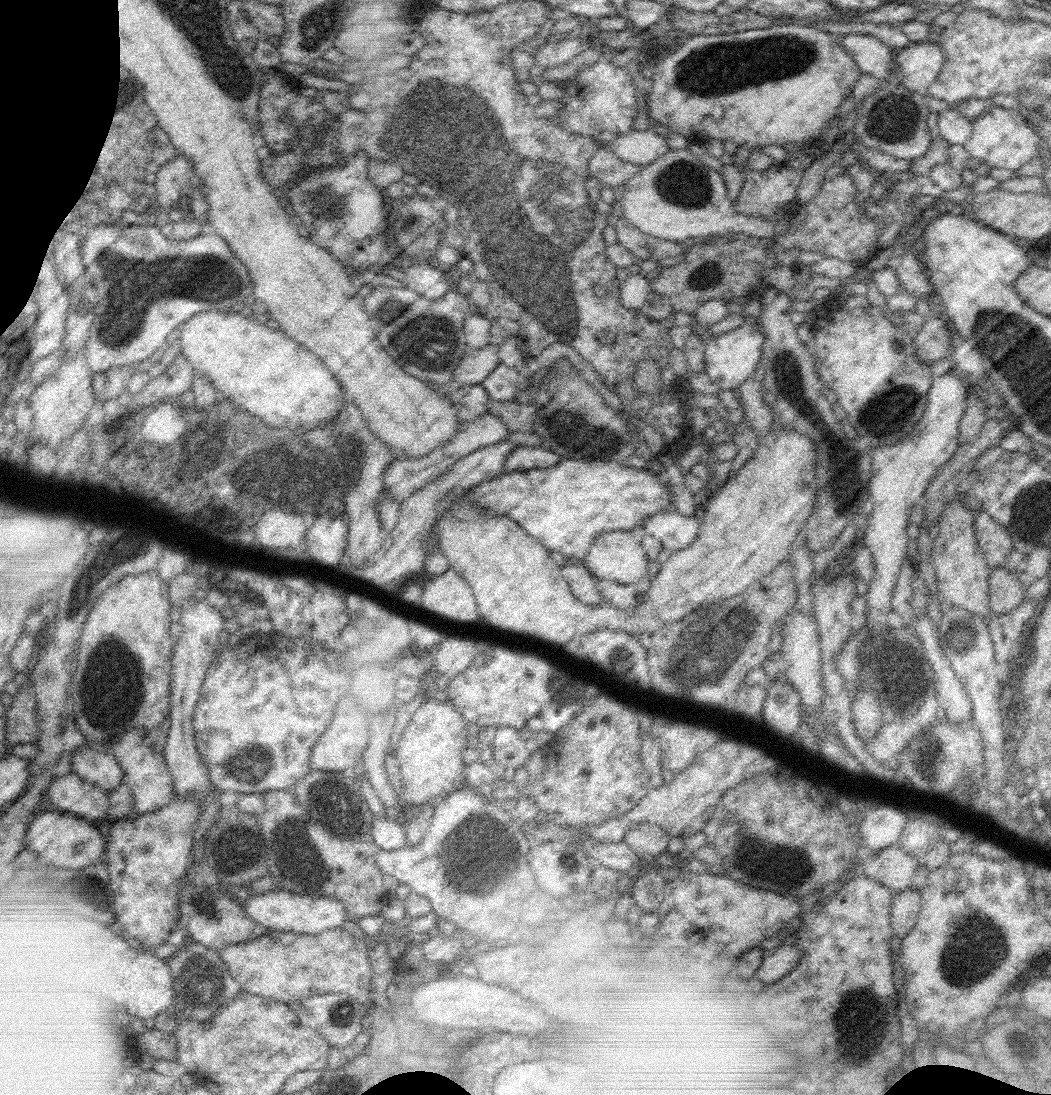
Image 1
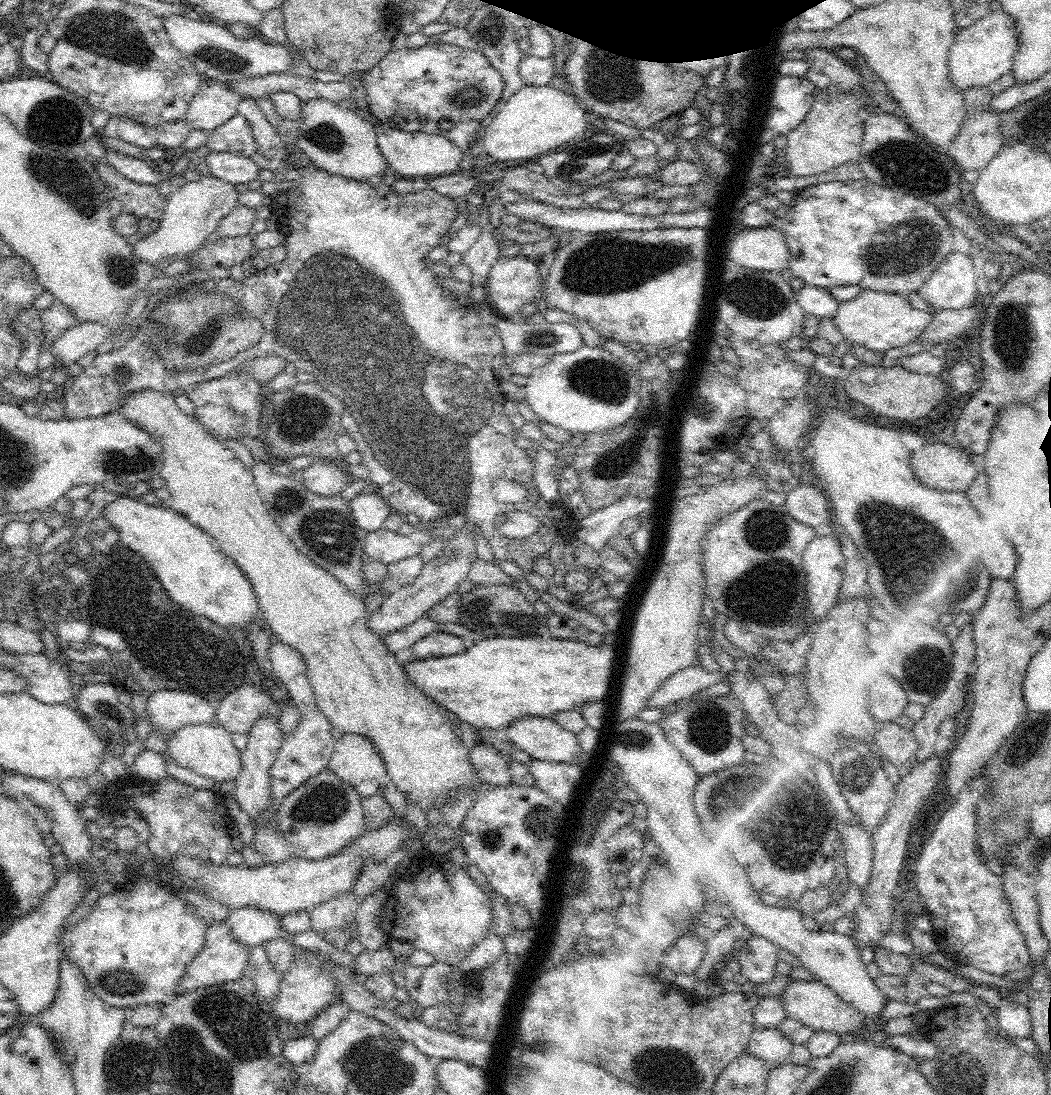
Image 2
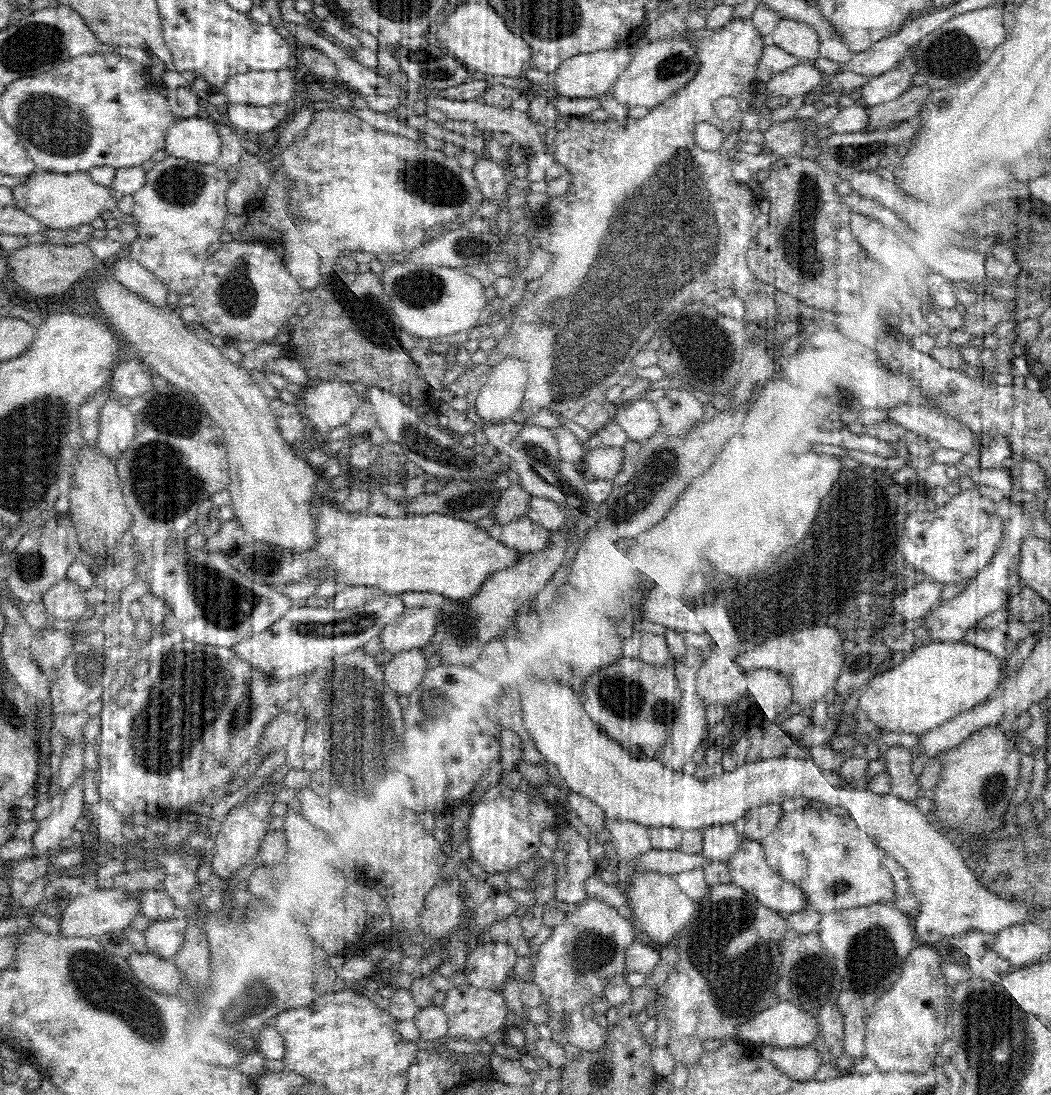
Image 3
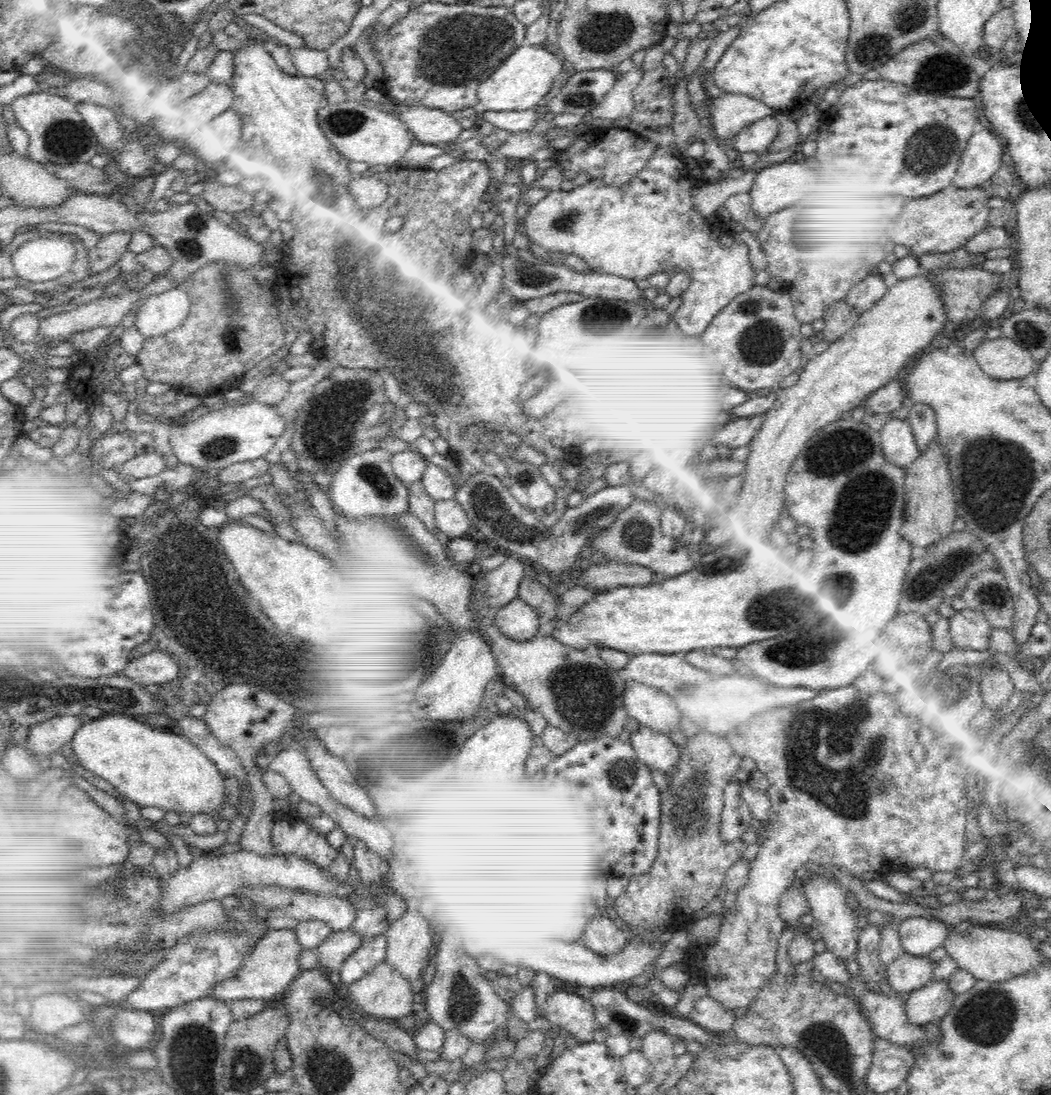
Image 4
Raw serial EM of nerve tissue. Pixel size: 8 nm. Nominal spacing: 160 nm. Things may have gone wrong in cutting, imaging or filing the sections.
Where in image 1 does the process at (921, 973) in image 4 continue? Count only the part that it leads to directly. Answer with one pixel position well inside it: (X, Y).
(891, 867)

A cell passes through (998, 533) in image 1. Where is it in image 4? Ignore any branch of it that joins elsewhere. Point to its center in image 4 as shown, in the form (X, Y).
(969, 629)

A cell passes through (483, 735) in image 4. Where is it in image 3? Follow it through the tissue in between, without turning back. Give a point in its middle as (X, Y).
(624, 788)

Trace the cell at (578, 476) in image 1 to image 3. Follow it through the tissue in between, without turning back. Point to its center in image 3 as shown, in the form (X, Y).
(443, 555)

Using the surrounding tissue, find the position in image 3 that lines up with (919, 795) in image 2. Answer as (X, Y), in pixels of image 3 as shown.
(39, 689)

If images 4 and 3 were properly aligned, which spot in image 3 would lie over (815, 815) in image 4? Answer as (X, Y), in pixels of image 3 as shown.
(234, 767)

